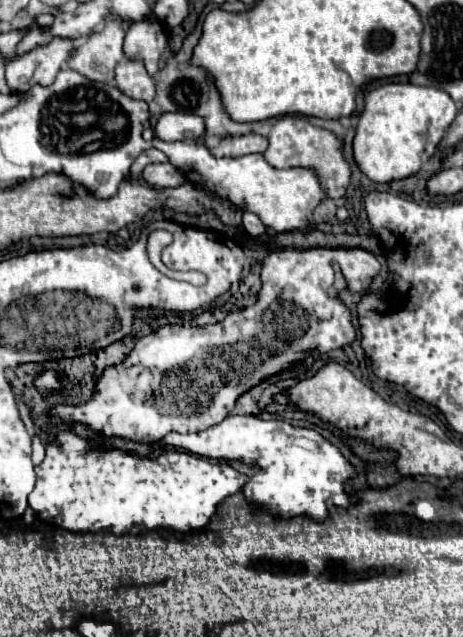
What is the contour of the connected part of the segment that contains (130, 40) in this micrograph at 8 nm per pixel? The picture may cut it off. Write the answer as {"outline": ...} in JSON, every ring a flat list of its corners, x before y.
{"outline":[[150,17,130,23,124,39,124,55,128,59,144,61,148,73,154,77,158,73,158,63,168,45,168,35,164,25]]}

